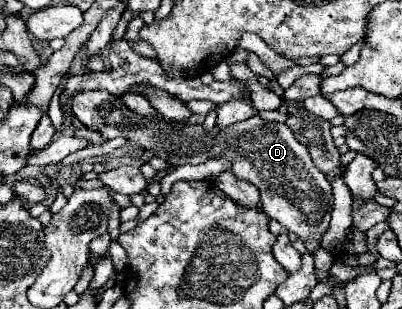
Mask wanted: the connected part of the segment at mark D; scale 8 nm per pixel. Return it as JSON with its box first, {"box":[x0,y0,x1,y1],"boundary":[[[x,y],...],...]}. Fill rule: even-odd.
{"box":[71,90,333,240],"boundary":[[[107,90],[75,92],[71,98],[71,110],[87,128],[97,130],[101,136],[123,136],[127,140],[133,140],[137,146],[153,150],[155,156],[173,166],[201,164],[213,156],[225,156],[233,162],[231,170],[237,178],[243,178],[259,188],[261,210],[269,218],[281,222],[301,240],[321,240],[329,228],[333,212],[331,184],[325,174],[315,168],[305,146],[299,144],[293,138],[293,132],[281,122],[265,122],[259,116],[253,116],[227,128],[215,126],[211,132],[203,134],[201,124],[167,122],[161,116],[139,116]]]}

